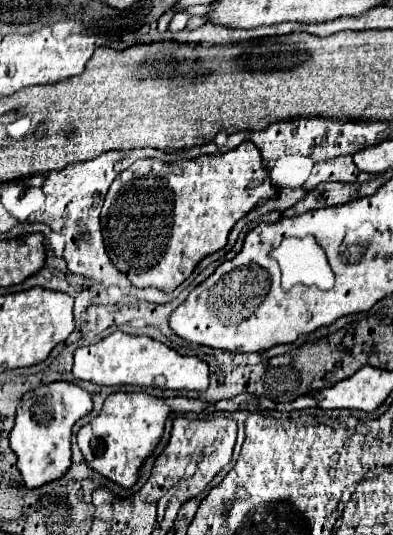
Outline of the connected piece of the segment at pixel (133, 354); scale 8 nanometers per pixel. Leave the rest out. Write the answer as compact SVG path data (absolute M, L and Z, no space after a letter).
M120 330L112 332L104 340L82 346L74 352L72 374L78 380L90 380L102 386L116 384L136 384L136 386L152 386L164 390L198 390L204 392L208 388L208 364L196 356L180 356L166 344L150 338L150 336L130 336Z

